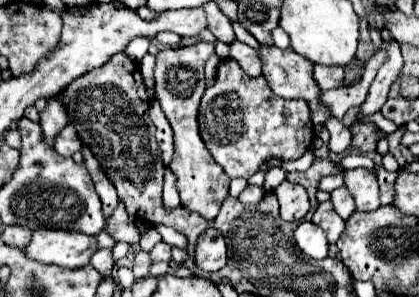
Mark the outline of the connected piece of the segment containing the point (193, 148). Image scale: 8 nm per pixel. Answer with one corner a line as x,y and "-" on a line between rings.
202,41
190,47
162,49
156,55
156,67
154,67
156,99
160,101
162,111
166,113
174,131
176,149
168,167
178,175
180,205
186,207
188,211
200,213
204,219
216,219
220,203
228,195
228,185
230,185
230,179
224,173
224,169
212,159
212,155
204,147
198,129
198,107
206,91
206,77
202,73
204,73
204,63
214,53
214,47
216,43

